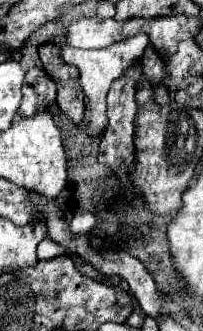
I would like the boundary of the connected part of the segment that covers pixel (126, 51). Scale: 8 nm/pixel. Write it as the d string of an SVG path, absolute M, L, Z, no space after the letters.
M137 33L135 37L129 37L129 39L123 39L123 41L117 41L117 45L109 45L105 49L97 49L97 51L81 51L81 49L75 49L75 47L67 47L63 45L61 47L61 59L67 61L69 65L75 65L79 69L79 85L89 101L89 107L91 107L91 125L89 125L89 135L97 135L105 129L107 125L107 103L105 103L105 97L107 97L107 91L111 87L111 83L121 77L121 73L133 65L145 51L145 47L149 45L147 41L147 35L145 33Z

